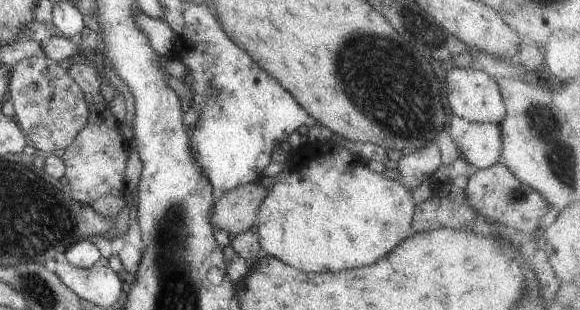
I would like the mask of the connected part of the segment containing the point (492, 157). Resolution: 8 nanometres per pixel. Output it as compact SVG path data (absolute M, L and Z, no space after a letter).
M453 115L447 129L462 158L476 168L485 169L500 162L503 138L499 125Z

